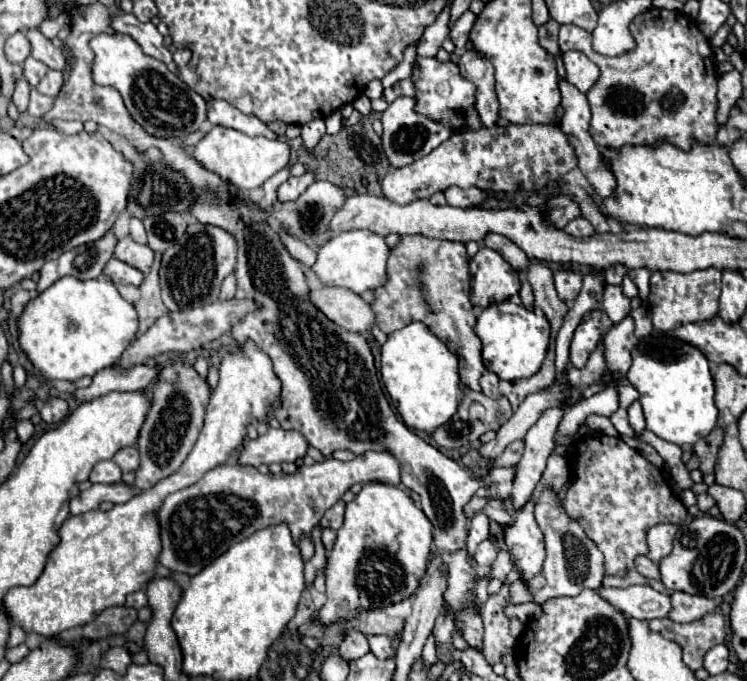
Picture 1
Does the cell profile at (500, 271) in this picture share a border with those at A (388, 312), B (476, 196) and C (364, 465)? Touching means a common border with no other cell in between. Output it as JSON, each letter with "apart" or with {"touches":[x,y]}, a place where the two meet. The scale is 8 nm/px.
{"A":{"touches":[470,285]},"B":"apart","C":"apart"}

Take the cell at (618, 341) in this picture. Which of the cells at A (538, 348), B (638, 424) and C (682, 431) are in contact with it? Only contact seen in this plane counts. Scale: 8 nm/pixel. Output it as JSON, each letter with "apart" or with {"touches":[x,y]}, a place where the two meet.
{"A":"apart","B":{"touches":[628,418]},"C":{"touches":[629,367]}}

